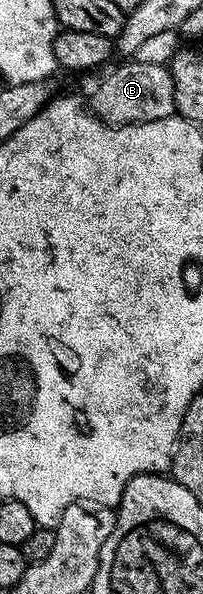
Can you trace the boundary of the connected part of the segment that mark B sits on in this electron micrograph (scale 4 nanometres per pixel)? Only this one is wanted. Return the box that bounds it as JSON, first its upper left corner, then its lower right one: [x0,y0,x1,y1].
[89,59,176,125]

